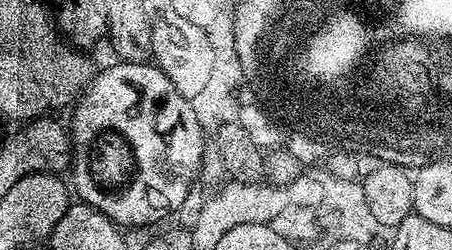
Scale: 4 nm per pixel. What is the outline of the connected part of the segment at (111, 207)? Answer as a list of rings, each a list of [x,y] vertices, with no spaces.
[[[114,61],[111,67],[97,72],[86,90],[73,104],[74,116],[68,120],[70,140],[73,143],[73,190],[77,198],[89,207],[95,207],[112,222],[126,227],[142,227],[173,216],[180,209],[188,189],[199,178],[201,159],[208,140],[190,100],[185,99],[168,81],[168,77],[153,62],[127,63]]]

